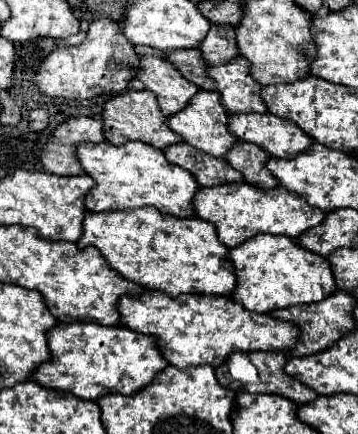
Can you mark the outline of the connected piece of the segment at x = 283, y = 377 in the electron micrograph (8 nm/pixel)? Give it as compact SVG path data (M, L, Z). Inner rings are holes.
M250 352L248 358L258 368L262 392L284 396L296 404L308 404L316 398L310 388L306 388L300 380L284 372L284 352Z

